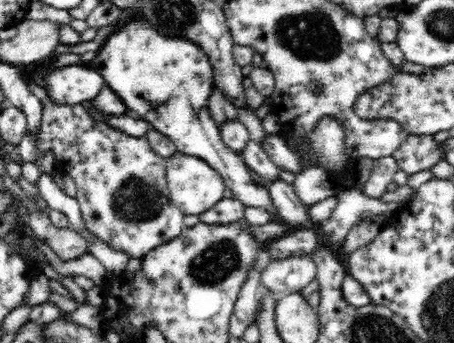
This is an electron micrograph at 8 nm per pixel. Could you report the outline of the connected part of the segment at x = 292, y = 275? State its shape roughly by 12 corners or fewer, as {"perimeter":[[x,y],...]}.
{"perimeter":[[310,256],[271,259],[261,283],[300,293],[318,274]]}

